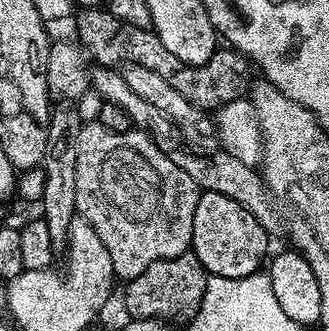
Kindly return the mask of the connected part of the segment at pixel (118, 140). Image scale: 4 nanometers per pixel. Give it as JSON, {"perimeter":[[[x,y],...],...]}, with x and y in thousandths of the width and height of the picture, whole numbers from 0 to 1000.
{"perimeter":[[[295,369],[252,372],[243,405],[231,405],[231,622],[234,650],[255,656],[267,683],[292,695],[292,710],[304,731],[316,731],[316,755],[328,755],[328,779],[340,779],[350,837],[374,849],[413,840],[413,828],[435,822],[447,804],[462,804],[462,792],[486,792],[498,779],[535,779],[547,767],[581,758],[584,749],[584,659],[596,659],[596,610],[602,607],[608,574],[523,477],[511,477],[468,435],[468,426],[429,393],[398,393],[389,399],[343,399]]]}

